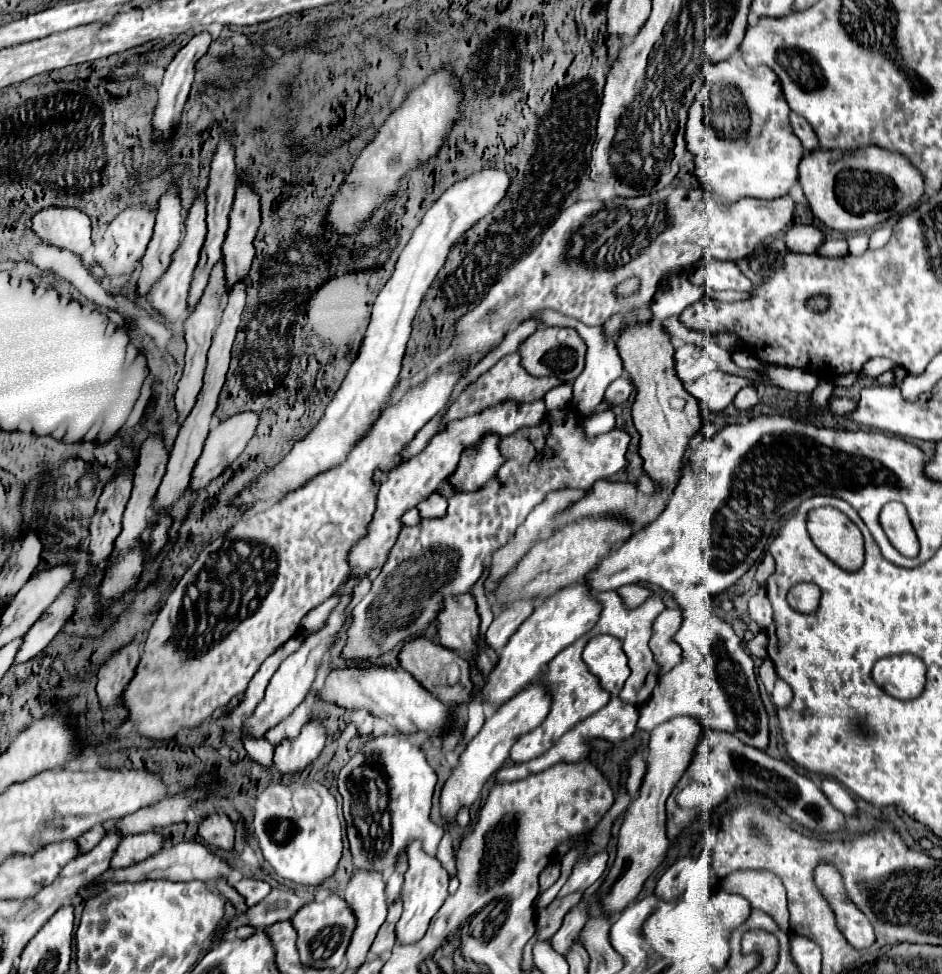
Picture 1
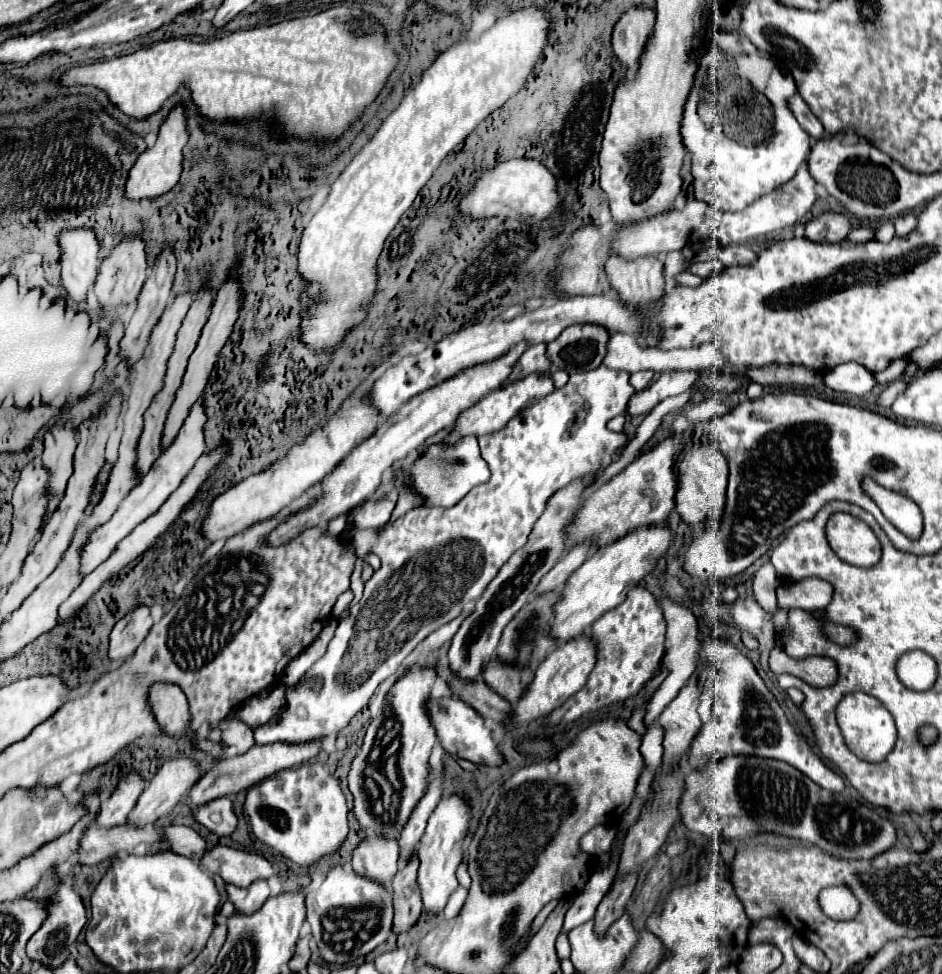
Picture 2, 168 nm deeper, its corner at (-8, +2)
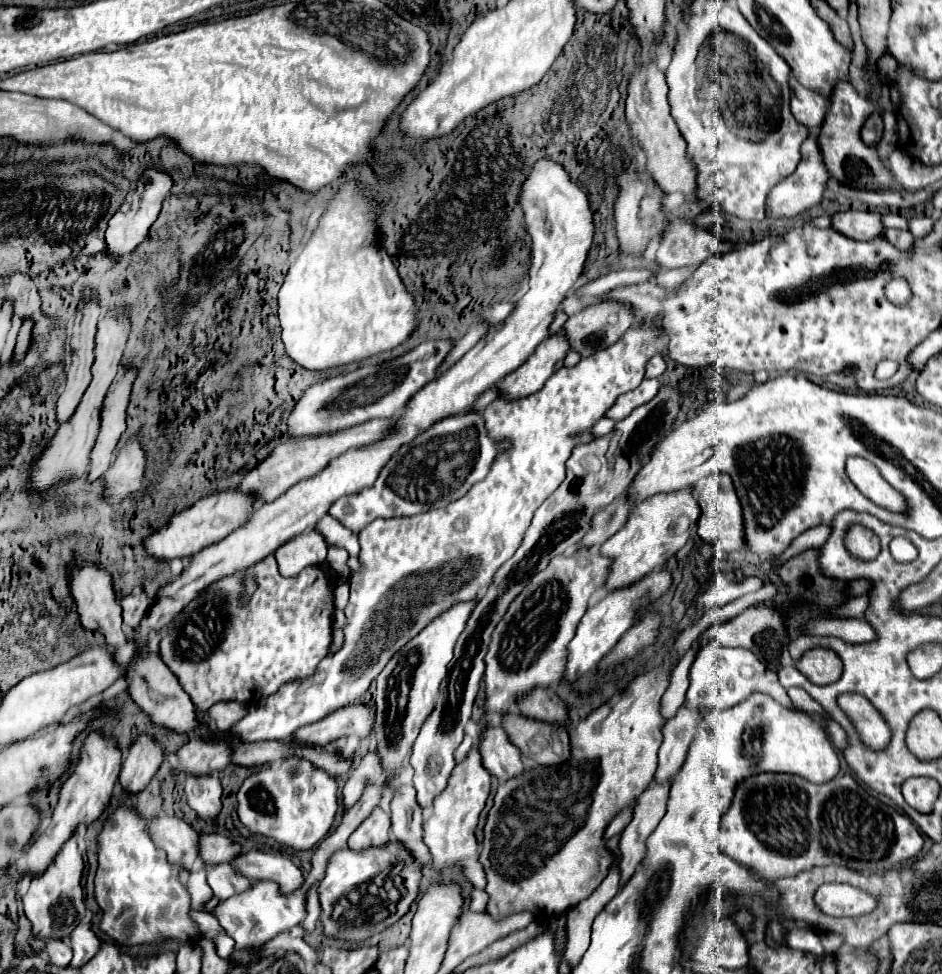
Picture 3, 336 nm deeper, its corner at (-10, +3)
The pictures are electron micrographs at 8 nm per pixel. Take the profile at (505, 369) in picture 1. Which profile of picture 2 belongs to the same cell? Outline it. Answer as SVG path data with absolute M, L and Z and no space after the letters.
M538 342L538 344L532 344L522 354L522 358L516 362L508 382L524 378L526 374L532 374L532 372L548 372L548 370L552 370L552 364L550 364L550 360L546 360L546 342Z

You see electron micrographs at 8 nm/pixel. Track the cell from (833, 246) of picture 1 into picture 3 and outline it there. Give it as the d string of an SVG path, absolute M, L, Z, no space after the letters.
M888 213L882 216L882 224L884 229L898 228L898 229L908 229L907 219L898 214Z

